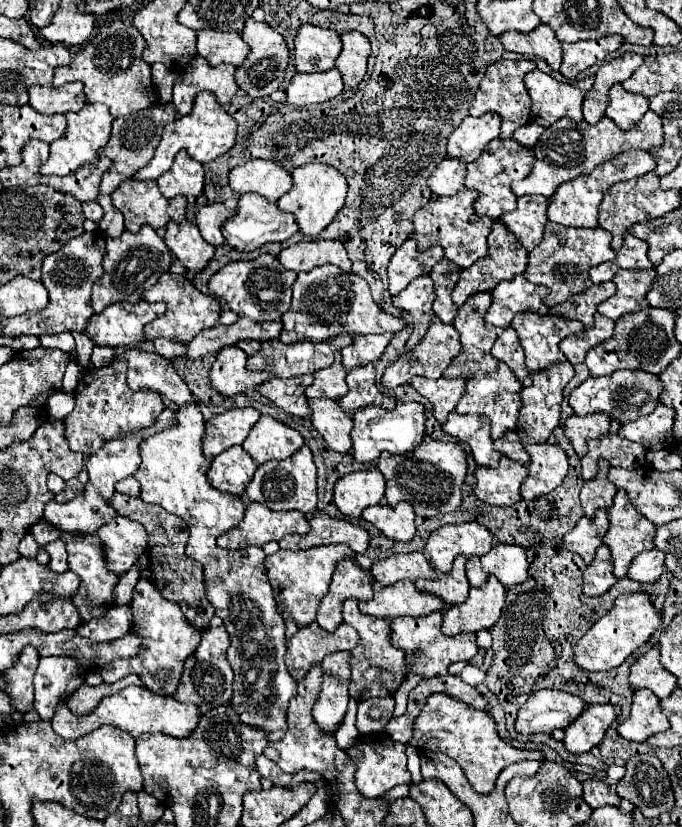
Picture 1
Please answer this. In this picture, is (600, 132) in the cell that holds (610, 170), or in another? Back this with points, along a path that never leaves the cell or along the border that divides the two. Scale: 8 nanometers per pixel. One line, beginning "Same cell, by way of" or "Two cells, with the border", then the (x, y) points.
Two cells, with the border (551, 198), (563, 183), (569, 182), (571, 179), (579, 177), (579, 175), (591, 173), (597, 165), (610, 161), (621, 153), (630, 150), (650, 152)

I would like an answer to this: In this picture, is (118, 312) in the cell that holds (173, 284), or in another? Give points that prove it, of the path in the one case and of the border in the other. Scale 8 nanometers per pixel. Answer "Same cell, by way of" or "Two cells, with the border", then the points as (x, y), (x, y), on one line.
Two cells, with the border (143, 300), (163, 302), (166, 305), (165, 314), (161, 318), (155, 319), (144, 326), (145, 340)

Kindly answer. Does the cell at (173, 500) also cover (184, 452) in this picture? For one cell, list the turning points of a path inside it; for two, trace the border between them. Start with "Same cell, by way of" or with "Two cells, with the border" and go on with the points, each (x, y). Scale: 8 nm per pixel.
Same cell, by way of (178, 477)

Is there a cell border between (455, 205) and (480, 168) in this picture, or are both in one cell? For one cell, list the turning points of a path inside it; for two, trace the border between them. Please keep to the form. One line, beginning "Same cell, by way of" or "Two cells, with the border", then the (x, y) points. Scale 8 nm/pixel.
Two cells, with the border (464, 188), (476, 189), (479, 192), (479, 197), (477, 197), (474, 204), (477, 215), (493, 220)

